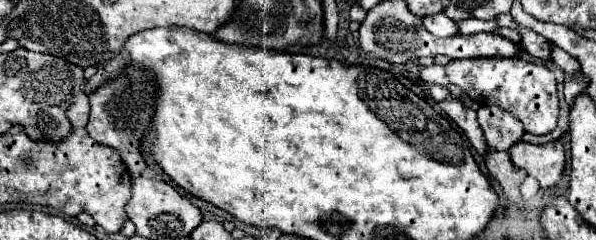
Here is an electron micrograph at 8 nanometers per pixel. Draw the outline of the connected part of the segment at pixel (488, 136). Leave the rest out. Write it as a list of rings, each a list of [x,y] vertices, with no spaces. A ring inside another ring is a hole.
[[[481,106],[477,118],[489,148],[497,148],[497,152],[509,150],[525,134],[523,124],[499,106]]]

